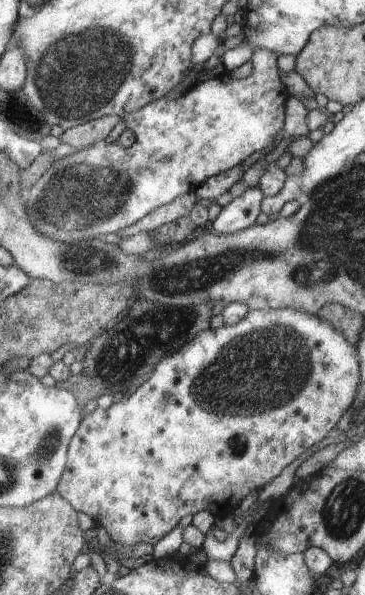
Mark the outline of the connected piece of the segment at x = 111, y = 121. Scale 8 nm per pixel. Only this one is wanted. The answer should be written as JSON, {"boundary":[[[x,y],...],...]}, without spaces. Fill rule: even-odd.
{"boundary":[[[115,114],[107,115],[95,119],[94,121],[86,122],[85,124],[70,128],[62,132],[58,137],[61,144],[70,144],[75,148],[83,148],[94,144],[97,140],[106,140],[111,134],[111,130],[119,124],[121,118]]]}

